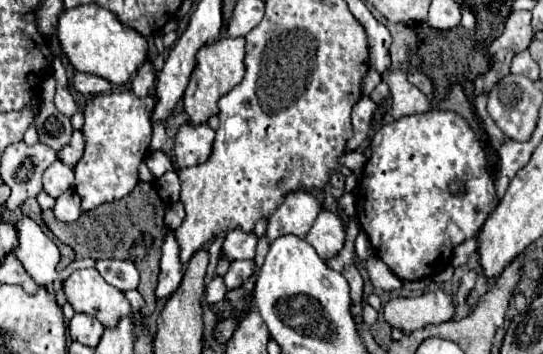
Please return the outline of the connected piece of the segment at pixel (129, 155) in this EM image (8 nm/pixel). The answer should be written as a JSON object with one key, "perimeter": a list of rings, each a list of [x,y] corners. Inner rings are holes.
{"perimeter":[[[115,91],[93,97],[85,105],[85,155],[75,165],[75,193],[81,197],[81,209],[91,211],[103,203],[127,197],[139,183],[139,163],[149,153],[151,141],[151,111],[155,103],[139,99],[131,91]]]}

